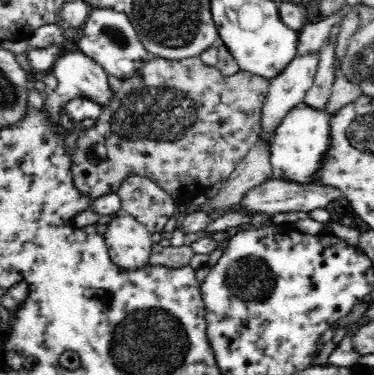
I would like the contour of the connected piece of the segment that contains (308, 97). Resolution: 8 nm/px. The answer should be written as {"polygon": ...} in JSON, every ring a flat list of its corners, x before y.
{"polygon":[[339,25,335,26,333,32,331,32,335,35,332,45,322,46,319,52,314,82,304,97,304,104,321,111,325,111,331,97,334,79,334,56,332,48,334,47,337,32,339,32]]}

